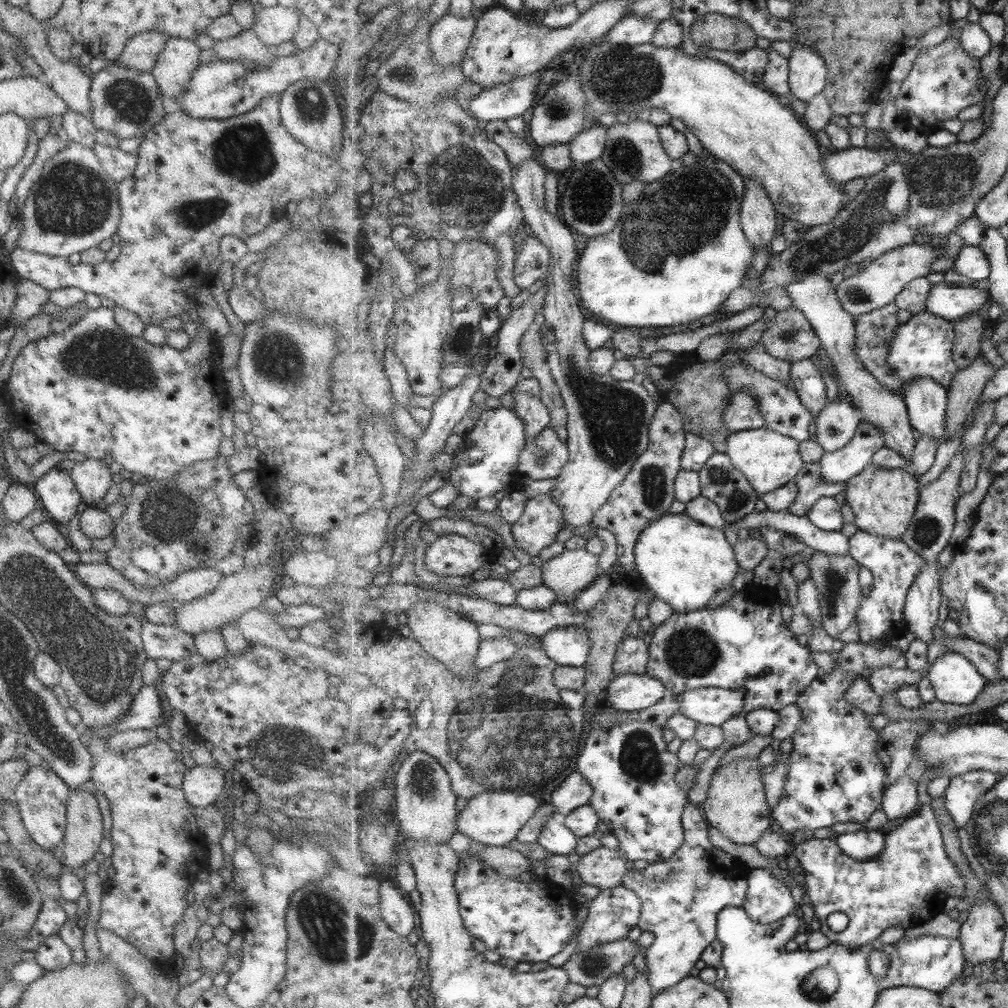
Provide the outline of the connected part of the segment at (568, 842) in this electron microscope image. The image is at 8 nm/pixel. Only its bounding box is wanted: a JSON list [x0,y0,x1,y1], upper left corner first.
[539,817,577,856]

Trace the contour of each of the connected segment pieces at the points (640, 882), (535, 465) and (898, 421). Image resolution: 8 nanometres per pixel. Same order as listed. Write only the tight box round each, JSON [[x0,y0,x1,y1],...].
[[576,801,750,994],[518,426,569,480],[785,272,923,482]]

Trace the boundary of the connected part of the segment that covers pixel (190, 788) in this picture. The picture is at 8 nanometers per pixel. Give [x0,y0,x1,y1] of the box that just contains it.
[182,765,224,807]

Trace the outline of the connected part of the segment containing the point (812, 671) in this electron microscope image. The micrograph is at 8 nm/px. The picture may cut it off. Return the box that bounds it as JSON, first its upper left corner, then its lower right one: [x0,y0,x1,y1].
[647,586,822,713]

